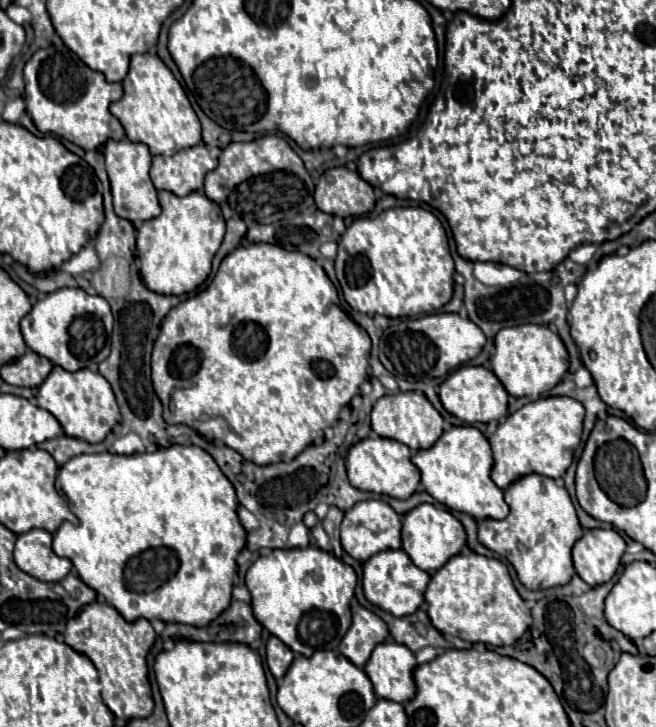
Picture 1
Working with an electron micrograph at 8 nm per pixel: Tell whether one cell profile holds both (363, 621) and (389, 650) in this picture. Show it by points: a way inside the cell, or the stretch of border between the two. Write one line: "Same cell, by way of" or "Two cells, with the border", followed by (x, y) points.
Two cells, with the border (363, 668), (363, 666), (368, 662), (368, 659), (370, 658), (372, 651), (376, 648), (376, 645), (383, 643), (387, 639), (390, 639)

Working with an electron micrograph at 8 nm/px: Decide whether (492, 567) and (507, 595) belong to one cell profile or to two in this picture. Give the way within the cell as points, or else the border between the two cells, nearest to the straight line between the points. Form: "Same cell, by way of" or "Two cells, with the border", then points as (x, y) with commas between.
Same cell, by way of (503, 580)

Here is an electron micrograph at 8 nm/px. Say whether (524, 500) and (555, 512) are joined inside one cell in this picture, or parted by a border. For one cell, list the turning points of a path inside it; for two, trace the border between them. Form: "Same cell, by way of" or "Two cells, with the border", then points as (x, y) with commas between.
Same cell, by way of (547, 502)

